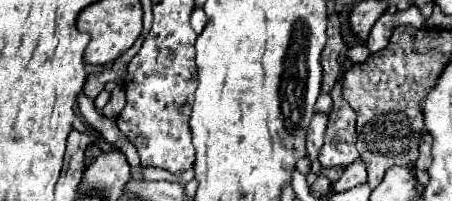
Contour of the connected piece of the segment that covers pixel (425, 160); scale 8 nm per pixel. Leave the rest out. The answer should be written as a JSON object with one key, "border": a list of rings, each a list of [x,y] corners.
{"border":[[[429,134],[423,138],[423,142],[421,142],[421,146],[419,146],[419,160],[415,162],[415,168],[417,170],[423,170],[423,172],[427,172],[429,170],[429,166],[431,166],[431,138],[429,138]]]}

